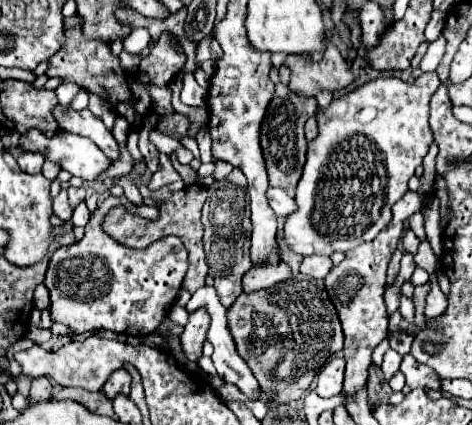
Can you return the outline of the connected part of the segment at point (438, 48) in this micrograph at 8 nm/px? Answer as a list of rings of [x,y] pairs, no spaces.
[[[439,36],[437,40],[431,42],[420,62],[420,68],[423,72],[436,70],[445,53],[445,47],[446,40],[443,36]]]

